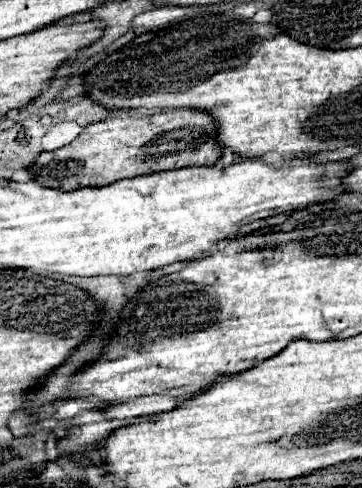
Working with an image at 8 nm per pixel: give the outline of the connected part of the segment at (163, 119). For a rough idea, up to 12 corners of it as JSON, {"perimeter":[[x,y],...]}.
{"perimeter":[[206,112],[108,118],[42,152],[34,182],[76,190],[222,150]]}

